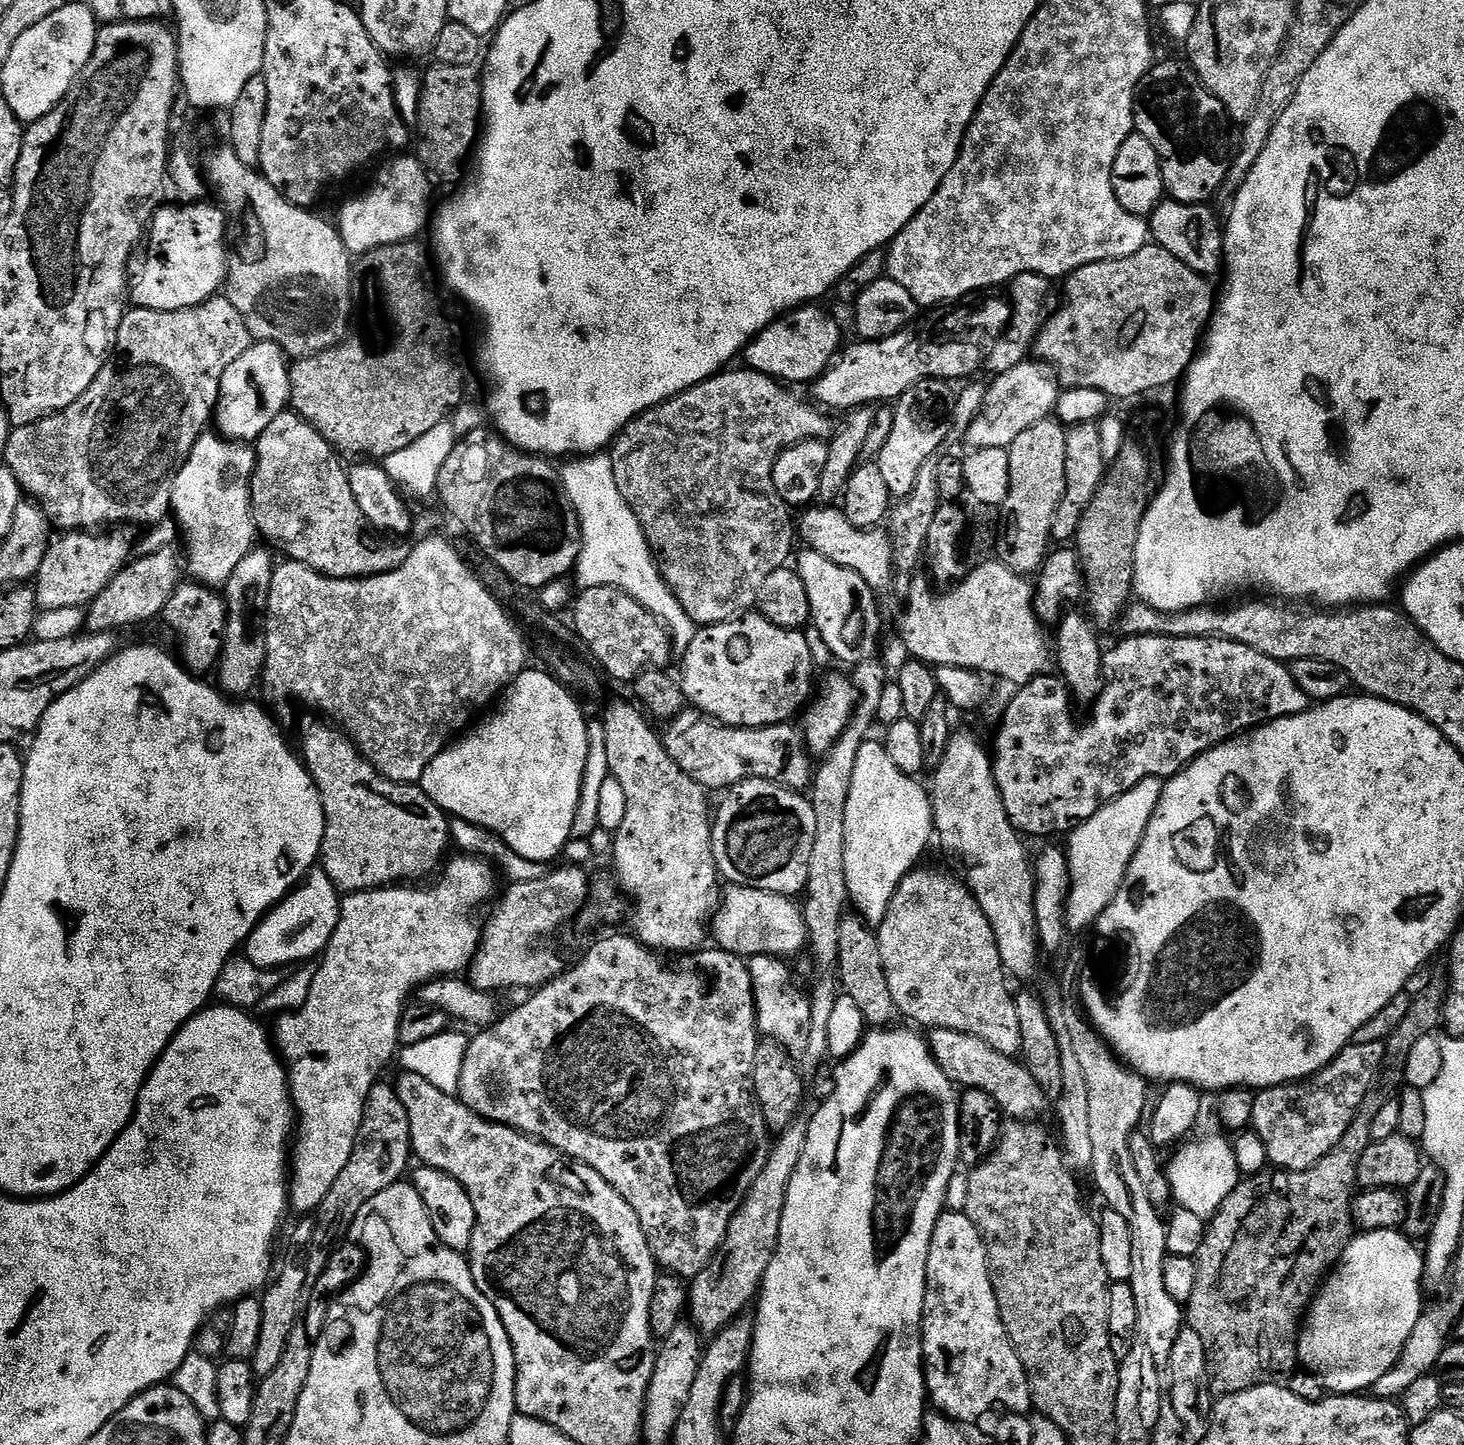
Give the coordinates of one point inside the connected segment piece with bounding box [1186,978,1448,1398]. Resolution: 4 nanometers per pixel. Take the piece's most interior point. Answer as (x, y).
(1266, 1251)

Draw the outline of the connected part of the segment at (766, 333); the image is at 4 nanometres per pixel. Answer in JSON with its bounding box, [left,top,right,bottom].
[742,306,842,386]

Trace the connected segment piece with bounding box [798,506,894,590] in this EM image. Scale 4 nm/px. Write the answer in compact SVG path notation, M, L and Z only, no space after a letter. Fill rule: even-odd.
M812 506L801 516L804 517L798 520L798 536L808 543L805 545L811 551L830 558L830 562L838 566L854 570L854 574L861 576L874 590L881 590L891 582L894 577L892 538L883 527L855 528L836 506Z

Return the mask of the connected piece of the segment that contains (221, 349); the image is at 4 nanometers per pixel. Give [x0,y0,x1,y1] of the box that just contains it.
[2,294,254,532]

